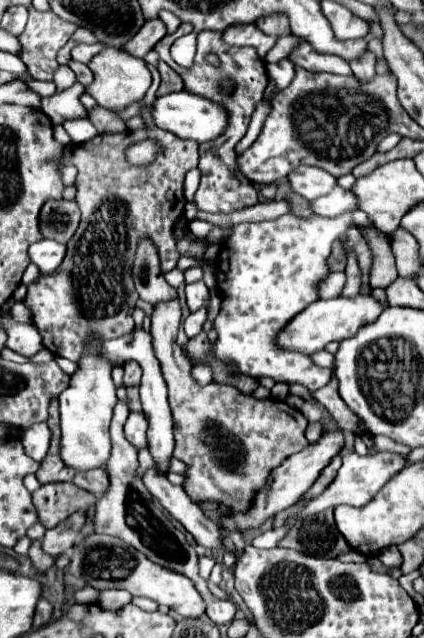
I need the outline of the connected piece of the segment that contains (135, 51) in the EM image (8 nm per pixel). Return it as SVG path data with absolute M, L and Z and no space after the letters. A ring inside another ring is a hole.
M149 19L145 21L145 25L141 27L141 31L129 41L123 45L125 51L129 51L131 55L135 57L143 57L147 51L151 51L151 47L161 41L163 37L167 35L167 29L165 29L165 23L161 19Z

